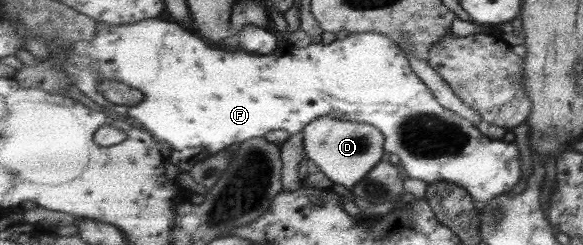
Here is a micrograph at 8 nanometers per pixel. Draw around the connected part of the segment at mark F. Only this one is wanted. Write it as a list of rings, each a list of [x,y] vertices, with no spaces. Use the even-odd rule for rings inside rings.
[[[160,19],[116,26],[98,22],[97,37],[92,41],[72,44],[66,60],[60,63],[69,73],[73,84],[100,106],[140,121],[150,117],[150,127],[146,127],[146,131],[172,145],[174,153],[170,155],[170,161],[184,171],[190,171],[196,163],[208,159],[232,143],[242,143],[256,137],[265,138],[277,130],[297,135],[317,117],[330,115],[334,119],[378,127],[378,131],[384,135],[384,151],[392,154],[400,169],[405,170],[410,178],[421,179],[429,184],[438,181],[459,184],[469,190],[479,211],[483,211],[494,198],[514,189],[522,179],[520,149],[516,142],[508,143],[503,139],[487,137],[470,121],[446,109],[412,70],[407,55],[404,55],[399,45],[376,31],[351,33],[329,44],[311,42],[299,49],[282,45],[274,54],[261,55],[234,47],[224,49],[215,46],[176,23]],[[103,79],[114,79],[144,91],[144,103],[130,109],[126,105],[112,104],[99,91]]]

